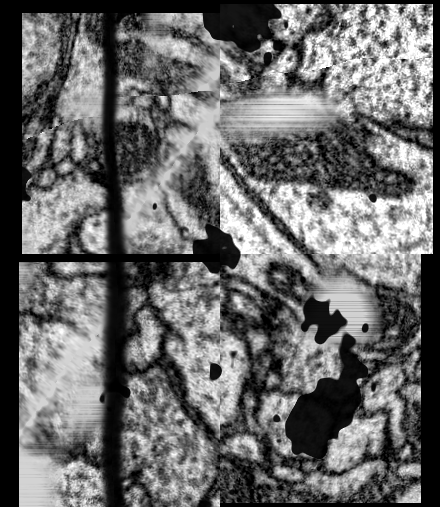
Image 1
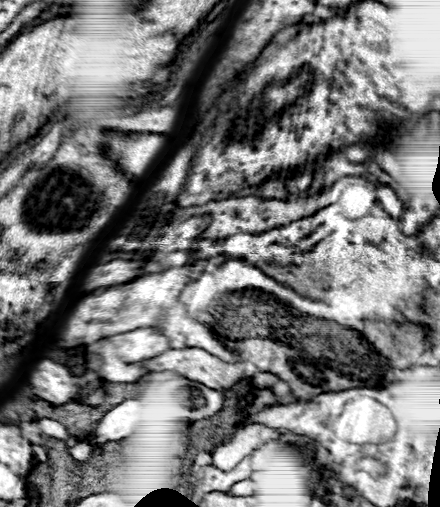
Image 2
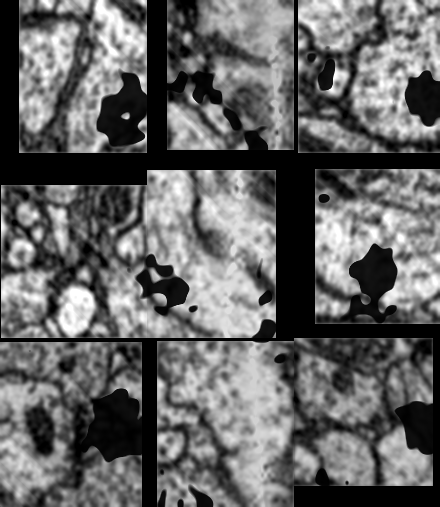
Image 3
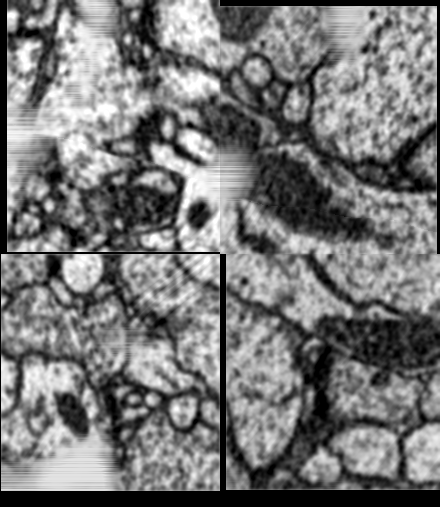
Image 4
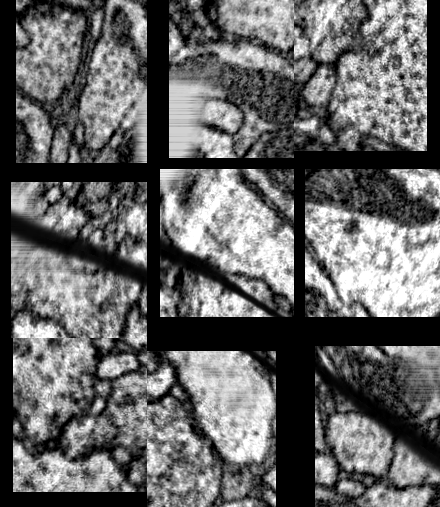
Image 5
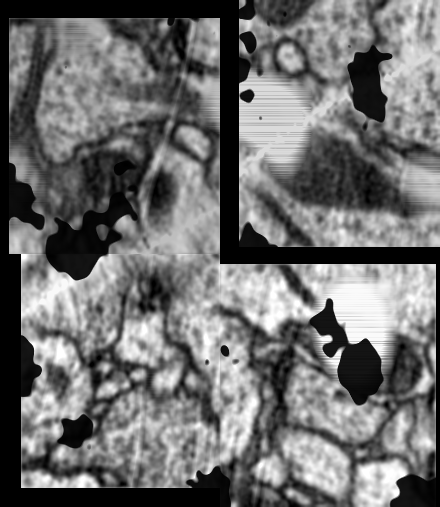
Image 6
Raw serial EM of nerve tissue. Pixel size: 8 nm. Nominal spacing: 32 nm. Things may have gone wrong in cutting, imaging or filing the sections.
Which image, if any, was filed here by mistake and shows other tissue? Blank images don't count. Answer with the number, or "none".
2

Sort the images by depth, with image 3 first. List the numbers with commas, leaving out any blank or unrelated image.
3, 4, 6, 5, 1

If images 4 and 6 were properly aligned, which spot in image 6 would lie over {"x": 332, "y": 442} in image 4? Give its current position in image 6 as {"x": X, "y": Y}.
{"x": 285, "y": 446}

